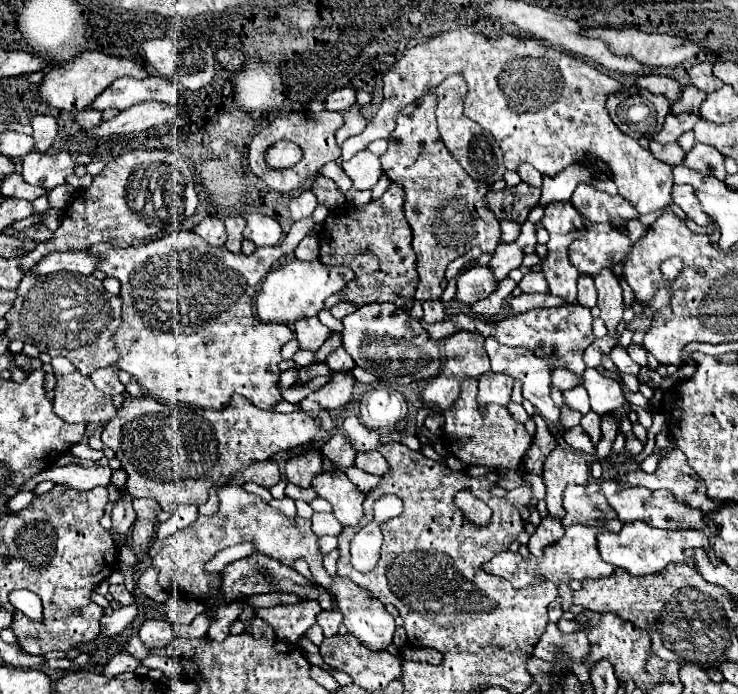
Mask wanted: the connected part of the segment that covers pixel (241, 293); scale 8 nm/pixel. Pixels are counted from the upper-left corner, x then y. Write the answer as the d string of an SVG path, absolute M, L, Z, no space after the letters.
M171 232L137 248L111 248L99 244L89 252L101 258L99 270L121 282L123 322L115 330L113 342L119 354L115 366L131 374L145 390L143 396L163 404L187 404L205 410L223 410L233 394L241 394L261 410L269 410L281 398L277 388L281 348L293 340L293 332L283 324L263 324L255 316L255 296L273 266L285 256L281 248L257 248L251 256L233 254L227 248L207 244L195 232Z

